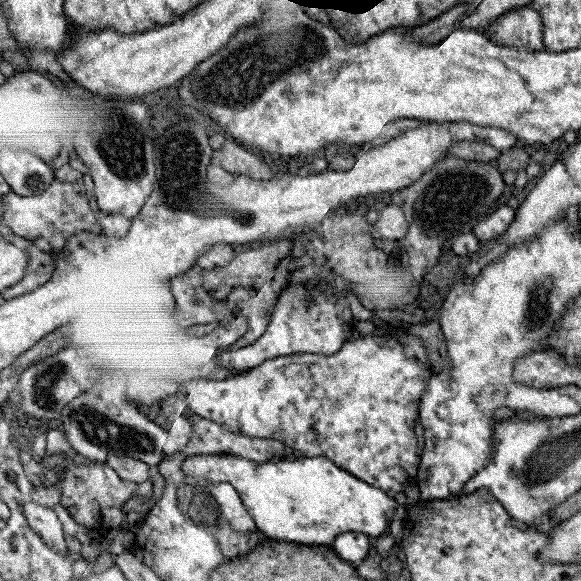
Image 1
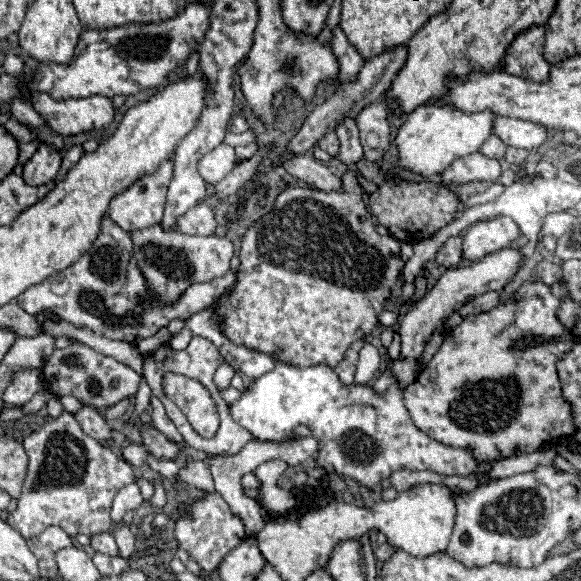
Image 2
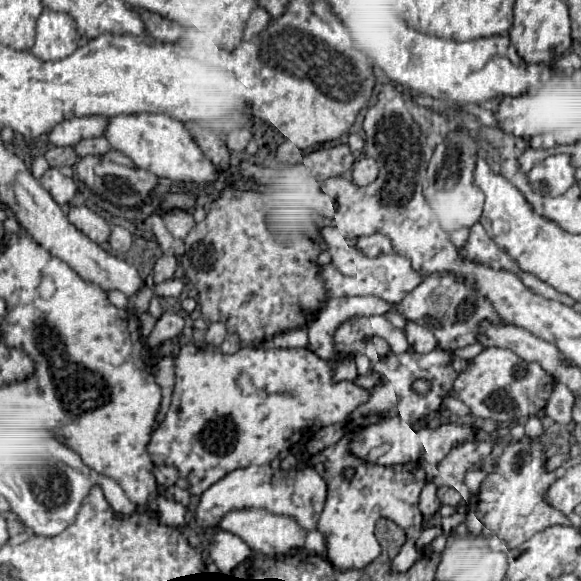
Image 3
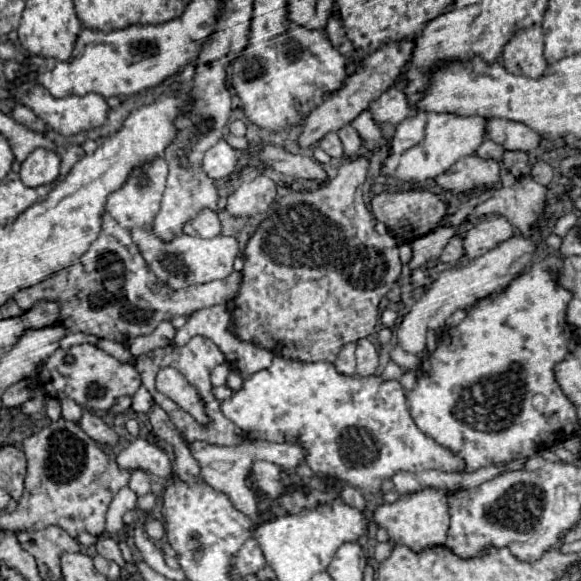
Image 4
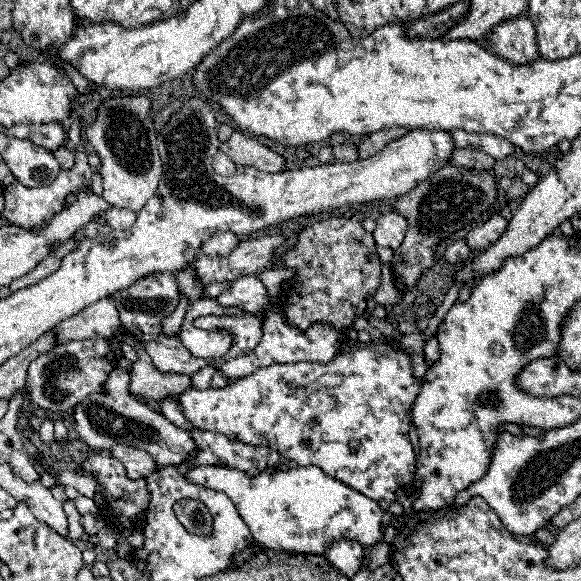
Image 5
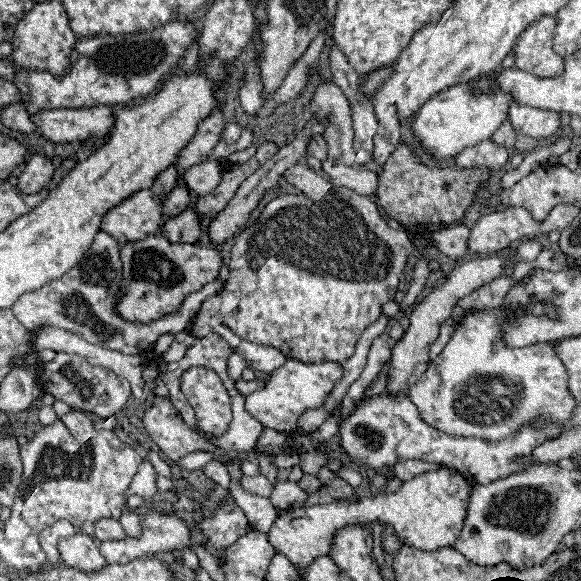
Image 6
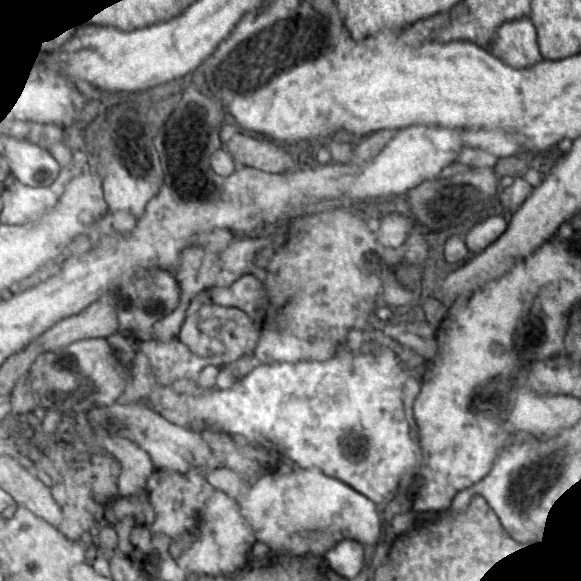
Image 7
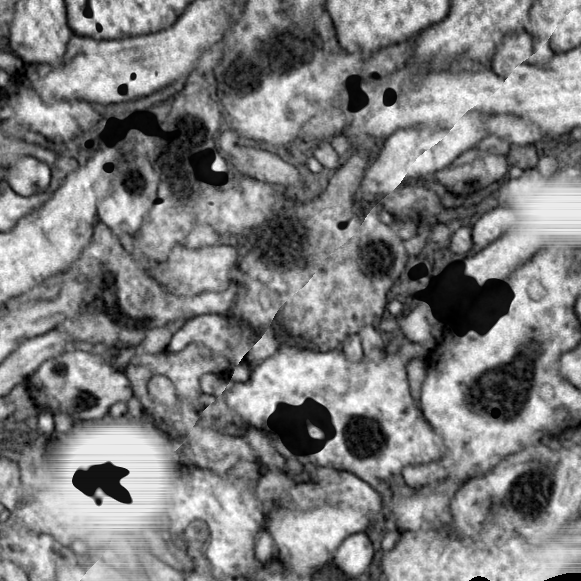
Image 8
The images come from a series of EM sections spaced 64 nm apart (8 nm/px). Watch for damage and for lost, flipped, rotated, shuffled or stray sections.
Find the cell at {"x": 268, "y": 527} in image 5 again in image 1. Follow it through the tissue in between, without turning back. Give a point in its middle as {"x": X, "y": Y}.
{"x": 309, "y": 502}

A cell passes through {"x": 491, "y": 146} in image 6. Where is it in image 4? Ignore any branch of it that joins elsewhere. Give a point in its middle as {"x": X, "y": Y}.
{"x": 471, "y": 171}

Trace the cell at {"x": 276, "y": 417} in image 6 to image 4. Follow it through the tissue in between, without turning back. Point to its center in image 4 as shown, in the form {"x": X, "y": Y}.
{"x": 356, "y": 430}

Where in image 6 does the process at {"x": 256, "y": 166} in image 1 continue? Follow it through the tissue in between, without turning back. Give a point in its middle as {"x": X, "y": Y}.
{"x": 365, "y": 181}

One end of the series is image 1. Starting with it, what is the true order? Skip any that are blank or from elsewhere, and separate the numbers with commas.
1, 5, 7, 3, 8, 4, 2, 6

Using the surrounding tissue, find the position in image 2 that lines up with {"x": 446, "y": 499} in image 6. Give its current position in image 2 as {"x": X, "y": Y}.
{"x": 438, "y": 508}

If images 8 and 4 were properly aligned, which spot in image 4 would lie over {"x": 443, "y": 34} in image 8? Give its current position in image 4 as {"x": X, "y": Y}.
{"x": 451, "y": 25}

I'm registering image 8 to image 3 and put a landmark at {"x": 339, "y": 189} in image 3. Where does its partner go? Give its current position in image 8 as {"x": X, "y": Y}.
{"x": 239, "y": 188}

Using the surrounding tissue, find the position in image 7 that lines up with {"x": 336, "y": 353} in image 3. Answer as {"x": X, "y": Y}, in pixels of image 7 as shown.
{"x": 238, "y": 363}

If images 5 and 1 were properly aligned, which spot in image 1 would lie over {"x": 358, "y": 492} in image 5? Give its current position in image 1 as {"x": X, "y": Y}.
{"x": 364, "y": 483}

